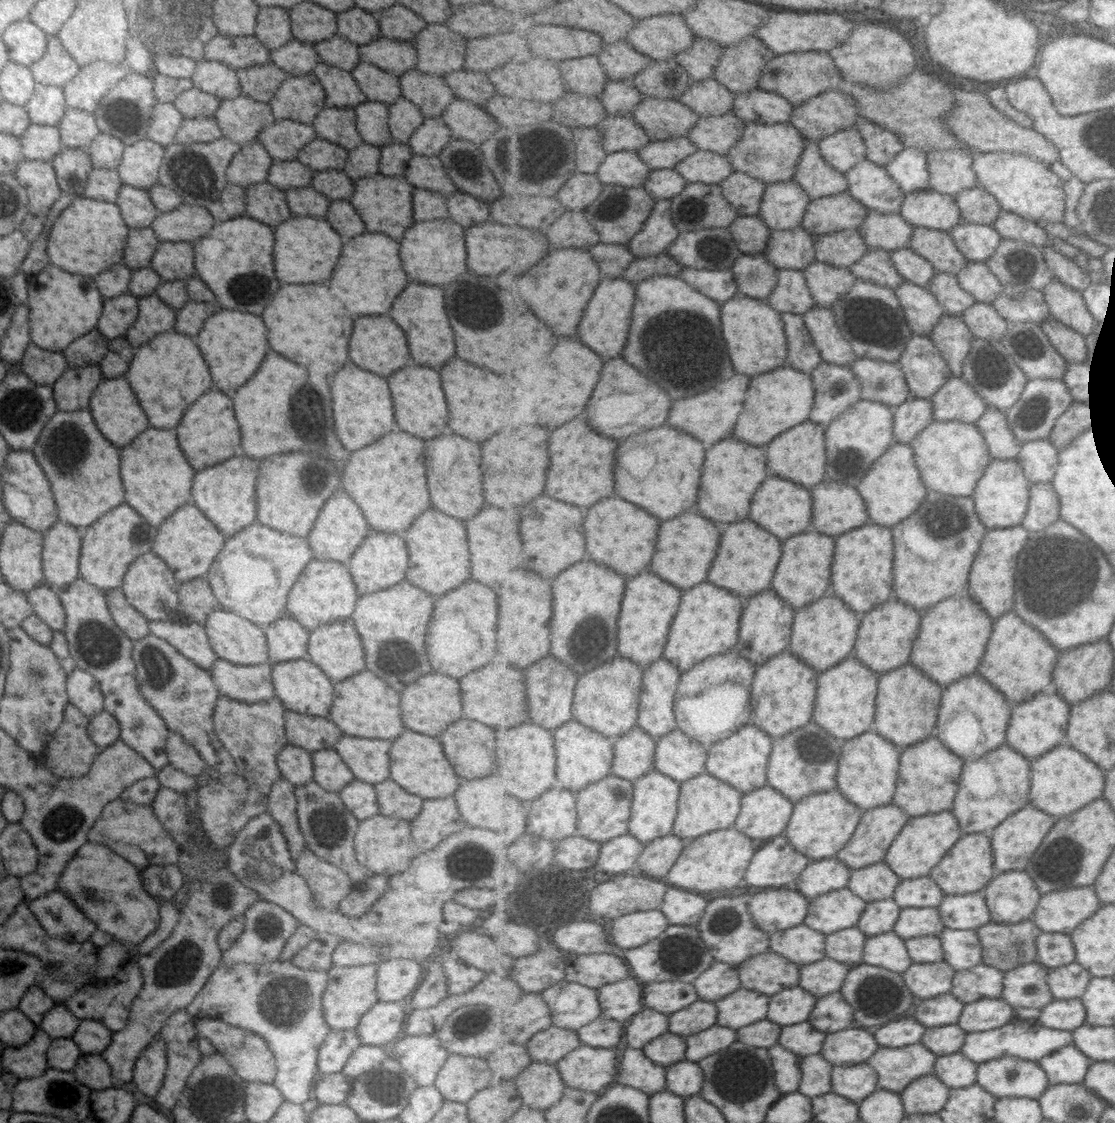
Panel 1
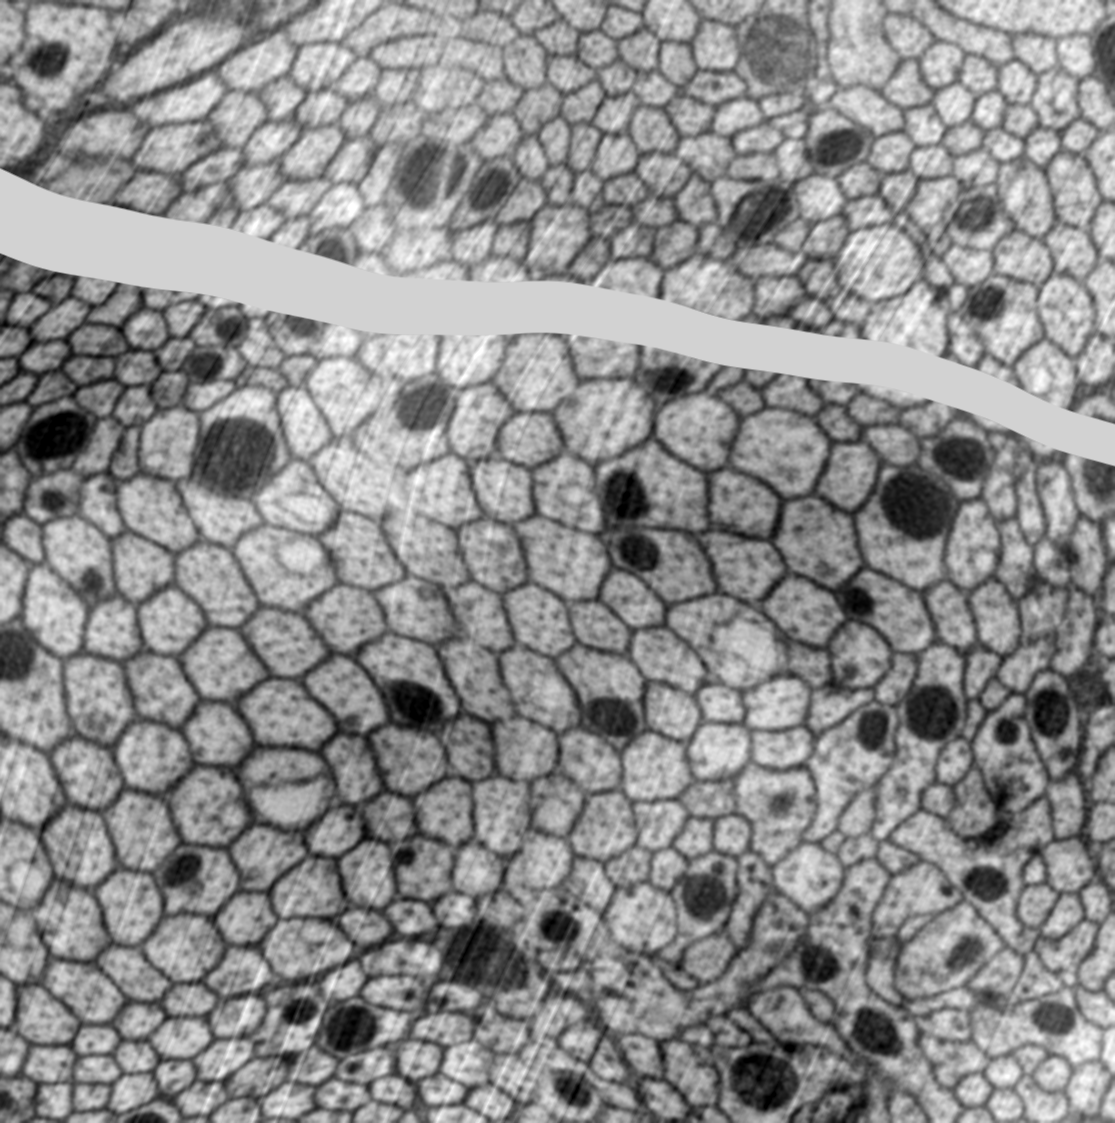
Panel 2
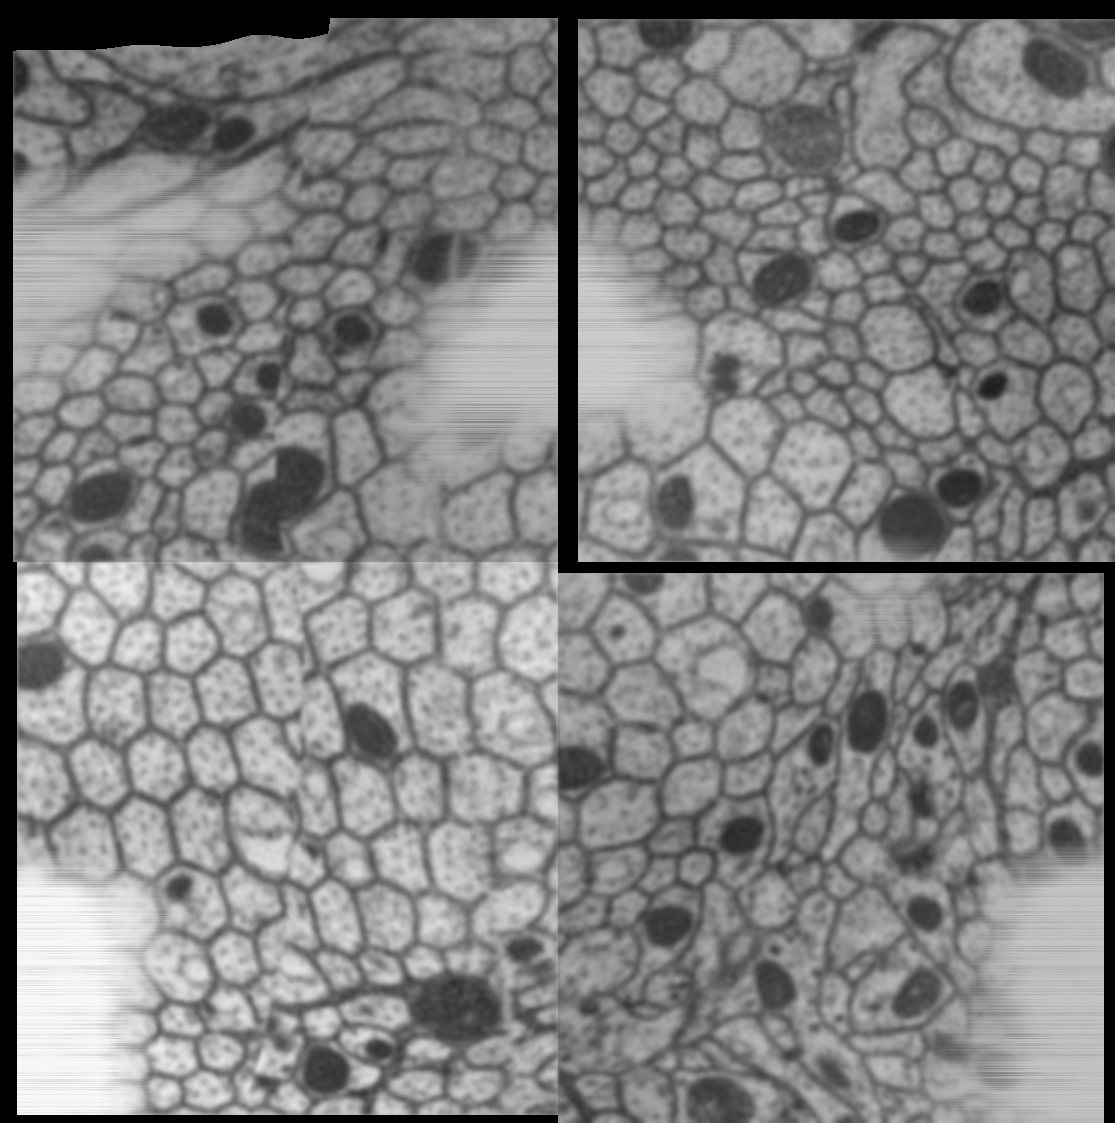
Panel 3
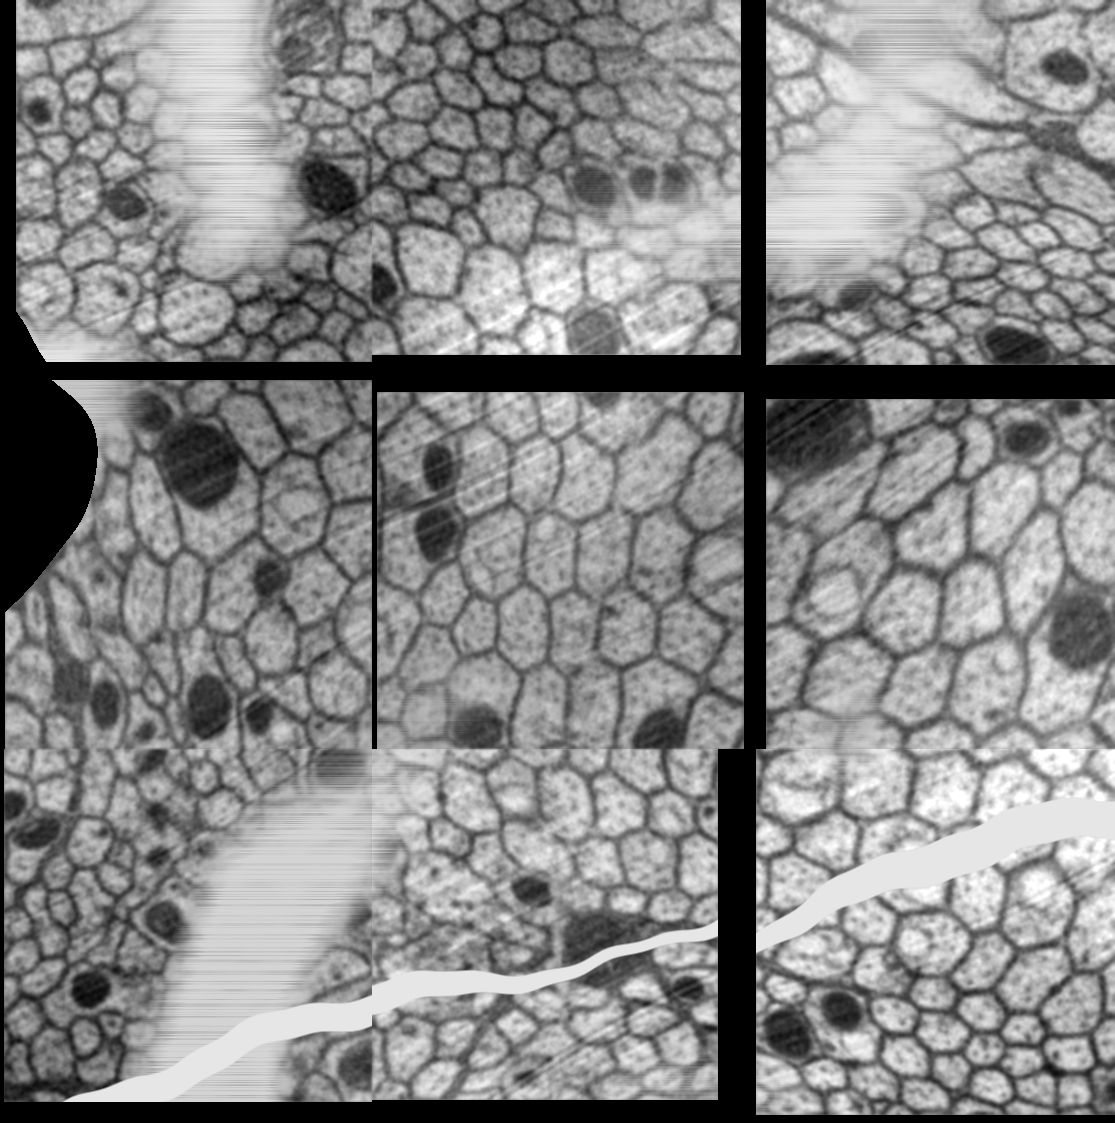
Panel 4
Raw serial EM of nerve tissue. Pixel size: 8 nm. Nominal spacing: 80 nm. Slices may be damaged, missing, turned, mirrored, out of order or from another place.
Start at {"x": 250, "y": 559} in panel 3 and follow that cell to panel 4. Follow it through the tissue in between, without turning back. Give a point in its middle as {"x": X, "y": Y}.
{"x": 836, "y": 497}

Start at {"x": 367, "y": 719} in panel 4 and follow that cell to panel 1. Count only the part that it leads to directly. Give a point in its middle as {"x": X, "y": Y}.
{"x": 300, "y": 687}

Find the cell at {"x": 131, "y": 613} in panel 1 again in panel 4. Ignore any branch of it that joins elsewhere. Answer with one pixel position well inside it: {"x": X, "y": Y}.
{"x": 229, "y": 653}

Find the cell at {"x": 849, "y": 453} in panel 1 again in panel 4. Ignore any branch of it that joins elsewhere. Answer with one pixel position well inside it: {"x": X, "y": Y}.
{"x": 1004, "y": 500}

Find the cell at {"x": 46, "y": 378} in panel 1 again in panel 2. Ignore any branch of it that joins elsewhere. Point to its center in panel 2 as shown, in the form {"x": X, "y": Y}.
{"x": 926, "y": 420}

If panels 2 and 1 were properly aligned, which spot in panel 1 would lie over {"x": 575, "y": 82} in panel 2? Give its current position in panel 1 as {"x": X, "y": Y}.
{"x": 379, "y": 60}

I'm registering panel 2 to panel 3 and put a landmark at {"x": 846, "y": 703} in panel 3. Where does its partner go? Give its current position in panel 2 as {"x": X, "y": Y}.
{"x": 908, "y": 692}

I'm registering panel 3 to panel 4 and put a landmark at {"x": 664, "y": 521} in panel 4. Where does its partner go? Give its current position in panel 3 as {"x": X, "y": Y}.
{"x": 379, "y": 550}

